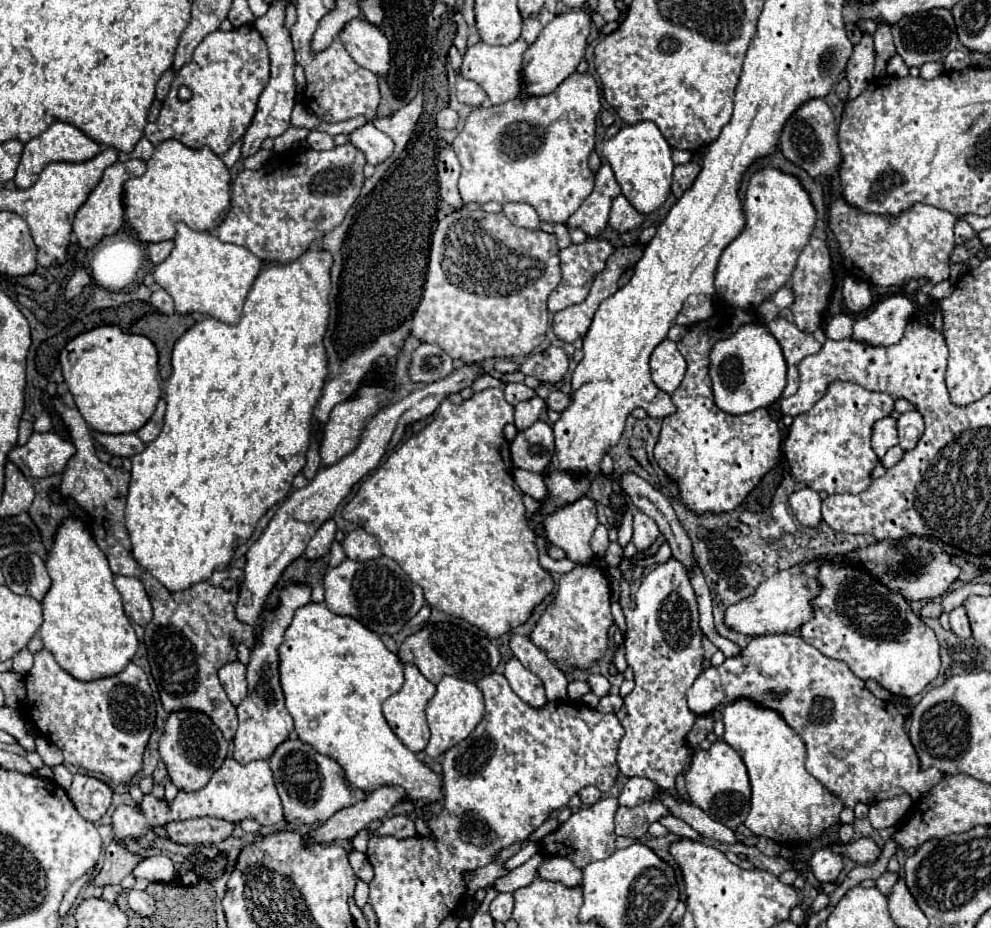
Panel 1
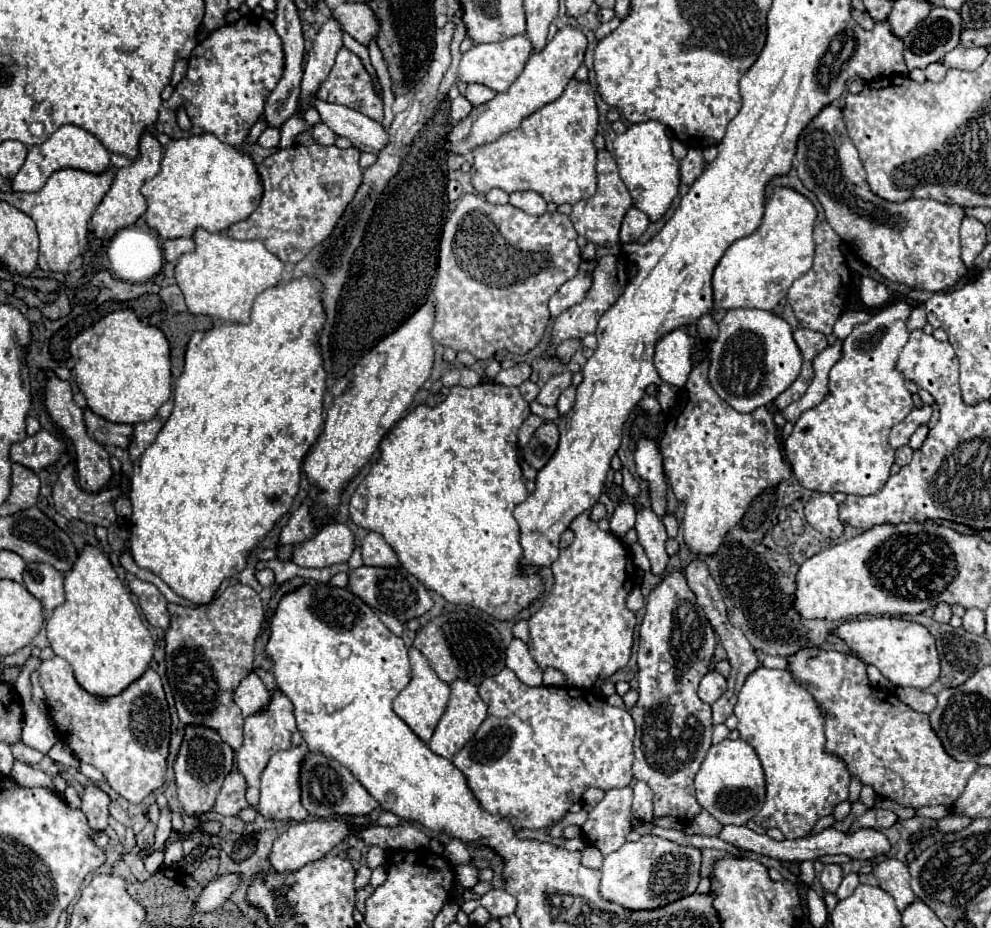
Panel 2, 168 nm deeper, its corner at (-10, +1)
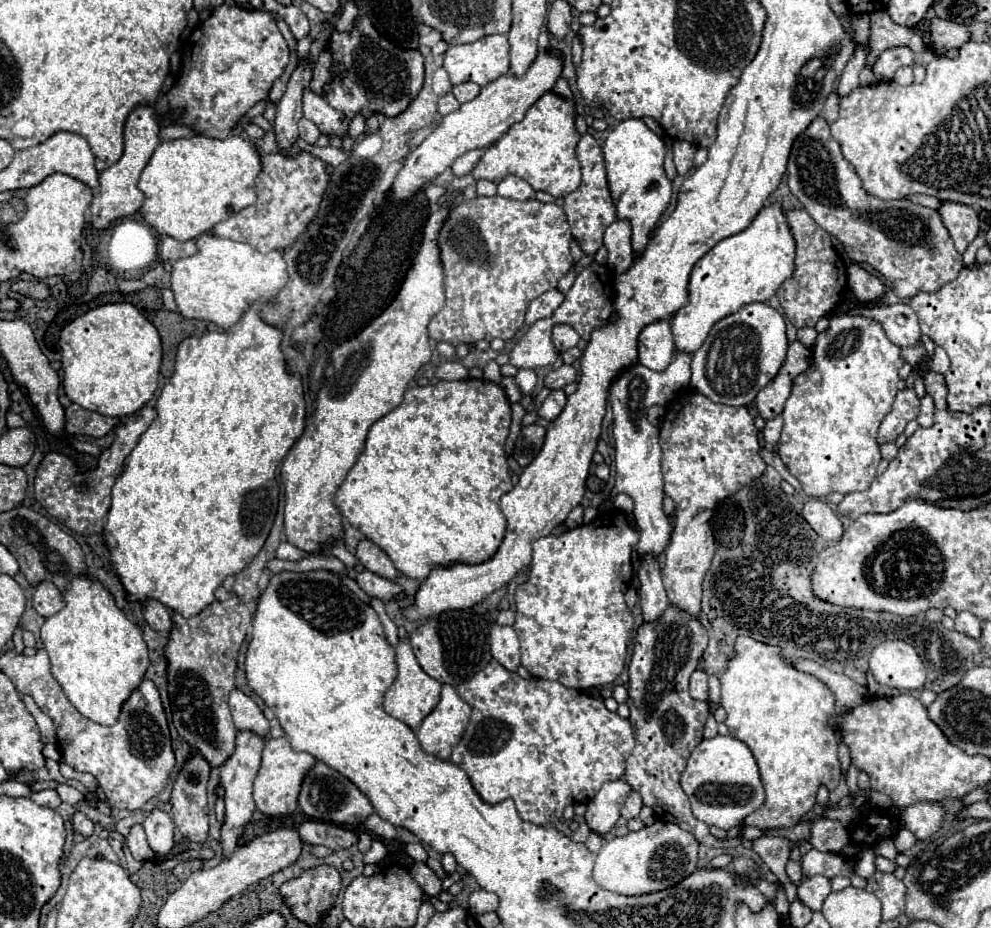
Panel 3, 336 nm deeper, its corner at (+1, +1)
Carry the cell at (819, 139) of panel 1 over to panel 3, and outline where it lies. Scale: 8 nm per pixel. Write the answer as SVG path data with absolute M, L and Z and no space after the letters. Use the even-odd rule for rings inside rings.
M815 118L809 124L809 128L797 136L791 156L789 156L787 172L789 172L789 190L793 192L793 196L799 198L799 202L805 206L809 216L823 230L827 230L831 236L843 242L845 252L853 262L867 262L877 272L881 272L893 284L893 292L899 298L913 298L919 292L937 292L941 286L955 280L959 270L963 268L963 258L955 250L953 240L947 228L943 226L939 212L917 206L907 200L885 202L885 200L871 196L863 188L855 168L843 158L841 148L837 140L831 136L829 124L823 118Z

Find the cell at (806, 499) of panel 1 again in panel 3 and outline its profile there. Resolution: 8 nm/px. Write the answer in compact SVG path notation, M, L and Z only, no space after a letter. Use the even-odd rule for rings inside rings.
M811 498L803 508L803 518L823 540L841 540L843 524L839 520L839 514L829 504L825 504L825 500Z

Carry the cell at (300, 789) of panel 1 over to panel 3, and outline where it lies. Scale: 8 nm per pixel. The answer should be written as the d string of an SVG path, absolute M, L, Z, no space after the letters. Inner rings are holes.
M317 762L305 776L303 780L303 788L301 788L301 796L299 796L299 806L301 810L315 818L315 820L323 820L323 822L333 822L333 824L343 824L343 826L353 826L353 824L361 824L365 822L375 808L371 806L369 798L343 774L331 770L327 764Z

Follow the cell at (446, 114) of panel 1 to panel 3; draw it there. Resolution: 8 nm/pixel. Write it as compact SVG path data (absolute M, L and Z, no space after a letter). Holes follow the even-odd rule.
M451 92L439 98L439 114L441 114L441 116L447 116L447 114L455 112L459 106L461 106L461 104L457 102L457 98L455 98Z

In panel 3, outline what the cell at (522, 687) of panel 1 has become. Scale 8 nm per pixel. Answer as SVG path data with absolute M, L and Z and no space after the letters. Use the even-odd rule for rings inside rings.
M497 622L491 626L491 654L507 670L517 670L521 656L519 638L511 626L499 626Z

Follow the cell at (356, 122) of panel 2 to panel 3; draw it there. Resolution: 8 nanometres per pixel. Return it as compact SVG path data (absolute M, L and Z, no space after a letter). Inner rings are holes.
M311 88L303 90L303 116L309 118L323 134L345 134L347 122L341 112L333 110L323 96Z

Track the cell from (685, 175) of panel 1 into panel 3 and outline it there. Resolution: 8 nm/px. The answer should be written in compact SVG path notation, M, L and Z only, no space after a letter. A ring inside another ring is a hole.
M681 140L673 142L673 158L675 158L677 172L681 176L685 176L687 172L691 172L691 168L693 168L693 156L695 156L695 146L691 146L689 142L681 142Z

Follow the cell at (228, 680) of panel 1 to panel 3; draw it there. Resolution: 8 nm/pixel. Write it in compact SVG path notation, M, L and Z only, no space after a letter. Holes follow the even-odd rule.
M233 690L229 696L229 708L237 730L249 730L261 738L269 736L269 722L259 706L241 690Z

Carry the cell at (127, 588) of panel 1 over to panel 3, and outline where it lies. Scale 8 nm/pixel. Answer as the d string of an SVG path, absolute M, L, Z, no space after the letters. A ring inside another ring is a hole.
M147 600L145 606L143 606L143 610L145 610L145 620L147 620L147 624L153 630L157 630L157 632L169 632L173 628L171 612L163 604L159 604L155 600Z

